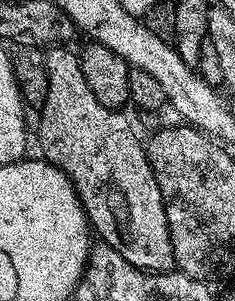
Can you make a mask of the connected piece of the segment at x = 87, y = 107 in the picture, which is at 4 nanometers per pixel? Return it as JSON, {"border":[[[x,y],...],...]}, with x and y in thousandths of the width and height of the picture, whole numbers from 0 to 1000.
{"border":[[[221,156],[191,173],[196,236],[204,239],[204,299],[196,302],[196,329],[183,349],[166,352],[170,375],[170,495],[183,532],[204,535],[230,555],[247,555],[298,595],[298,608],[323,628],[323,645],[340,654],[340,671],[357,691],[357,711],[374,718],[374,744],[400,764],[404,784],[421,791],[438,811],[485,821],[485,834],[502,834],[502,847],[519,847],[519,860],[536,860],[536,874],[553,874],[591,894],[617,894],[630,907],[694,907],[728,897],[745,884],[740,821],[723,794],[723,754],[706,741],[706,688],[689,674],[689,635],[672,635],[672,595],[655,595],[655,568],[630,538],[630,498],[617,472],[596,468],[587,445],[562,432],[562,415],[523,385],[523,372],[472,362],[468,355],[434,355],[434,342],[417,342],[417,329],[400,329],[400,316],[383,302],[383,286],[366,276],[366,259],[349,249],[349,223],[340,219],[336,186],[319,173],[302,176],[289,156]]]}

